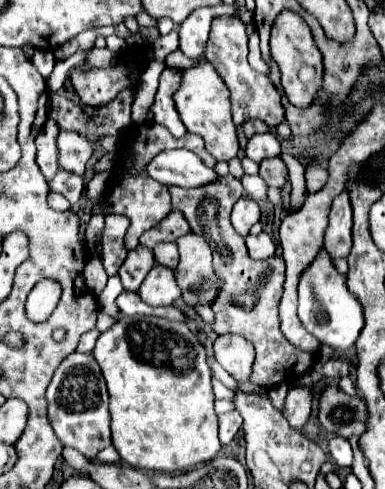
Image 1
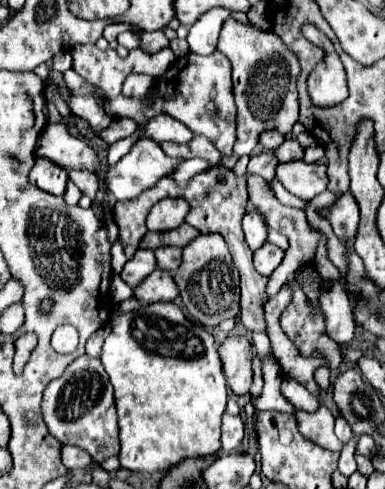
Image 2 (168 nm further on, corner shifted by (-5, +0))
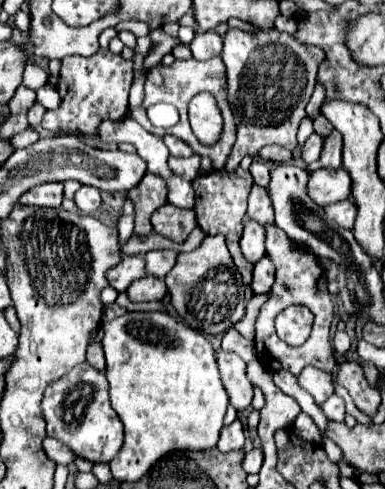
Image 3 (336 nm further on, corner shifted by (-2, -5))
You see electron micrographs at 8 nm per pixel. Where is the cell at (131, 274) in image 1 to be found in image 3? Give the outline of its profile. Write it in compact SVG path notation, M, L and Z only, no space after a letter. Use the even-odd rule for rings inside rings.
M124 256L122 262L106 274L108 284L114 286L118 292L126 292L126 288L142 276L146 276L146 264L142 256Z

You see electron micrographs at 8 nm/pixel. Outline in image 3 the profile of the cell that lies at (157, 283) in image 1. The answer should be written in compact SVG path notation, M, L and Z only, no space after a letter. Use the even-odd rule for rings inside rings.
M144 276L136 282L130 284L130 288L126 290L128 298L132 302L152 302L152 300L162 300L166 296L166 284L164 280L160 278L154 278L154 276Z

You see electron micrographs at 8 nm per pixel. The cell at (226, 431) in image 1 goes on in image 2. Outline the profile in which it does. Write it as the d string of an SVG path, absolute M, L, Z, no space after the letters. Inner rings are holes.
M223 415L223 427L221 427L221 443L225 451L237 449L243 441L243 421L241 417Z

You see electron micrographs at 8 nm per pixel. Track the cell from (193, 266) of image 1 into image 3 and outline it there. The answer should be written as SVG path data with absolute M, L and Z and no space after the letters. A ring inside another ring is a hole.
M222 234L206 236L196 250L178 254L176 266L166 276L166 286L180 320L202 334L222 334L244 316L246 286L242 284Z

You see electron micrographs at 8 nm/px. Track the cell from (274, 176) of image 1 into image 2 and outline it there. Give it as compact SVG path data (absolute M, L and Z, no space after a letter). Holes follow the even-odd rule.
M281 163L277 167L277 177L287 191L301 199L313 199L327 189L327 165L325 163Z

